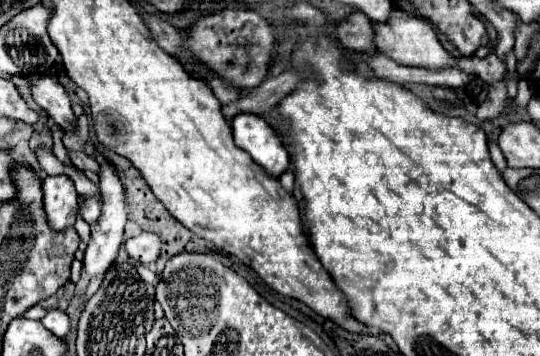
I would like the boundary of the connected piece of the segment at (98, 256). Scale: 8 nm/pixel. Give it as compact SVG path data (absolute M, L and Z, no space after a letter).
M91 153L91 155L97 157L103 163L103 171L99 173L99 177L101 177L99 189L103 191L103 203L101 203L99 221L95 225L91 225L91 241L87 245L85 259L83 259L83 271L87 273L89 281L95 279L95 277L103 277L107 273L107 269L113 265L117 251L125 241L124 229L127 223L127 209L125 209L125 203L123 203L123 185L119 181L115 169L103 157L99 157L97 153Z

